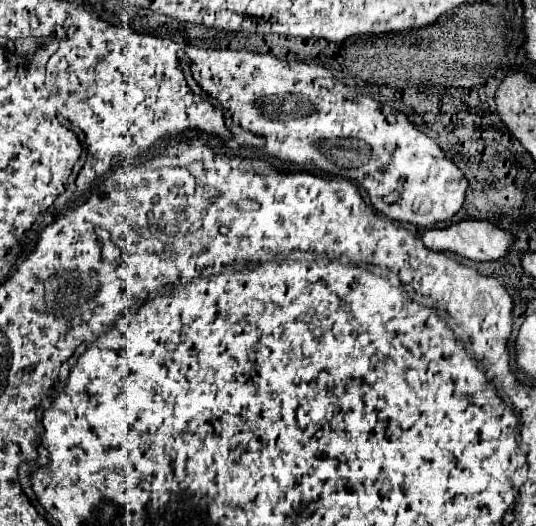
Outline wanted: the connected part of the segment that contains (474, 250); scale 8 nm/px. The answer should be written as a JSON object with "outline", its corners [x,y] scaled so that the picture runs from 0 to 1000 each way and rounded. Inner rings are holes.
{"outline":[[[860,418],[853,426],[841,426],[838,433],[826,437],[793,437],[785,449],[789,464],[804,475],[819,479],[849,479],[864,490],[886,494],[886,498],[905,498],[905,494],[931,494],[946,487],[961,464],[961,449],[912,418]]]}

